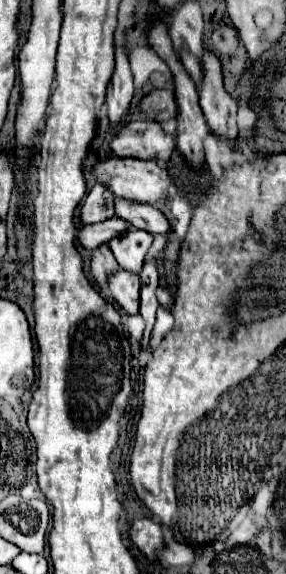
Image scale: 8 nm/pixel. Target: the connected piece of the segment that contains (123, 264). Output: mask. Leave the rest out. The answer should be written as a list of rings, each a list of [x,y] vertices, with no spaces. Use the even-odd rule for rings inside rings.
[[[135,229],[135,231],[127,231],[125,235],[119,235],[117,239],[111,239],[109,247],[121,269],[137,273],[143,267],[151,241],[153,241],[153,235],[149,235],[147,231]]]

